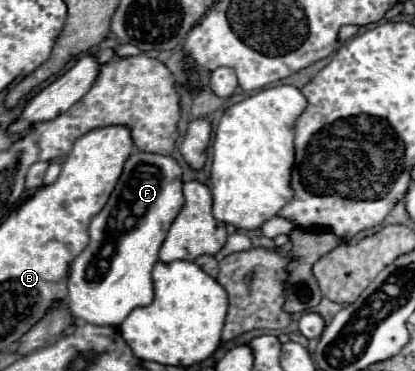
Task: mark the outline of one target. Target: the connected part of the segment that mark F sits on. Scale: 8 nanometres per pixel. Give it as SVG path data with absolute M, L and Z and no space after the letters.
M135 151L123 167L123 173L113 189L107 205L91 219L89 235L91 241L87 249L71 263L69 271L69 297L67 307L69 313L81 323L103 323L103 325L121 325L123 319L141 305L151 303L153 299L153 281L151 271L153 265L159 261L159 249L165 241L167 229L179 215L185 199L183 199L183 169L177 159L159 155L159 153L145 153Z

